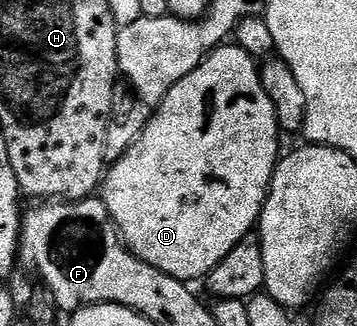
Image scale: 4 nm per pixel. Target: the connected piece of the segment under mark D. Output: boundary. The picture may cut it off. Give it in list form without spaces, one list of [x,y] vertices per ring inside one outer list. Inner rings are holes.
[[[236,44],[218,46],[205,56],[200,66],[195,67],[191,73],[183,76],[183,80],[179,80],[169,89],[156,109],[152,111],[139,140],[135,140],[135,144],[127,148],[125,155],[106,169],[105,177],[99,187],[99,197],[113,218],[113,225],[117,227],[121,241],[128,246],[131,253],[139,256],[139,260],[151,264],[151,268],[159,268],[159,272],[167,272],[167,276],[175,276],[180,282],[189,284],[192,283],[192,278],[204,279],[213,271],[215,264],[219,264],[219,260],[223,260],[223,256],[227,256],[227,252],[231,252],[231,248],[235,248],[235,244],[239,244],[243,236],[254,233],[255,227],[260,223],[261,210],[265,207],[269,185],[279,155],[282,153],[277,134],[279,135],[279,127],[275,116],[275,104],[271,104],[271,96],[263,92],[258,59]]]

